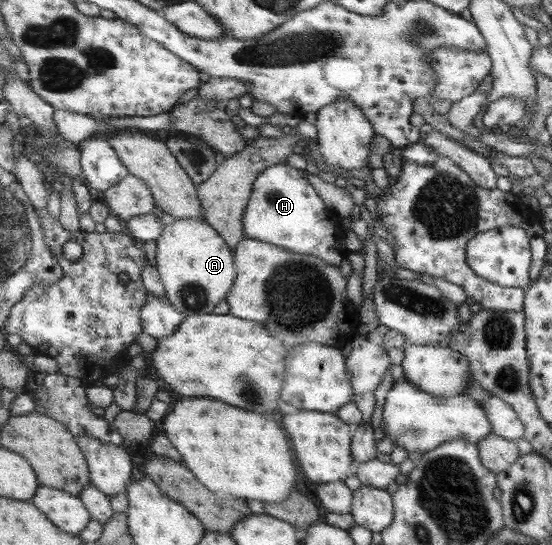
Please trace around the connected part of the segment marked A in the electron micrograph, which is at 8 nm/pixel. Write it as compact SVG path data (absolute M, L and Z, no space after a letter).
M192 217L170 219L156 244L156 265L173 307L186 317L215 313L236 281L234 250L204 219Z

